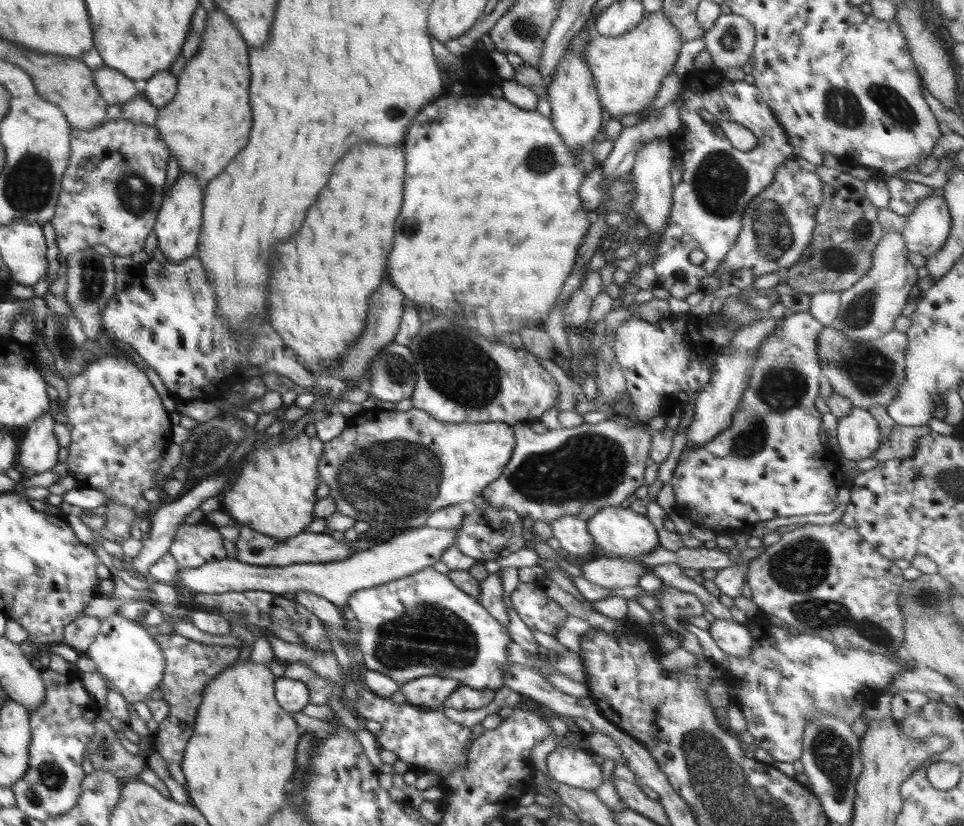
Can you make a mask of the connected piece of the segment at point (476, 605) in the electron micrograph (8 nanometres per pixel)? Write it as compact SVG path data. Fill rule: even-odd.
M426 567L372 588L360 589L347 598L346 604L360 623L356 653L360 655L362 670L376 670L399 685L422 676L437 675L480 691L505 686L508 644L513 642L508 629L493 618L476 597L460 590L447 574L436 571L434 567Z

